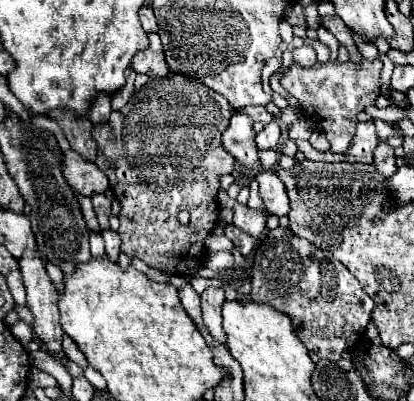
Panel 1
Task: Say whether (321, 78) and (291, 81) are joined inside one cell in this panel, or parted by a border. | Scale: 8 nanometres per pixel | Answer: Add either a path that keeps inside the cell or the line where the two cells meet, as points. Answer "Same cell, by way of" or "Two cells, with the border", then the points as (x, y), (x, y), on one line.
Same cell, by way of (305, 75)

